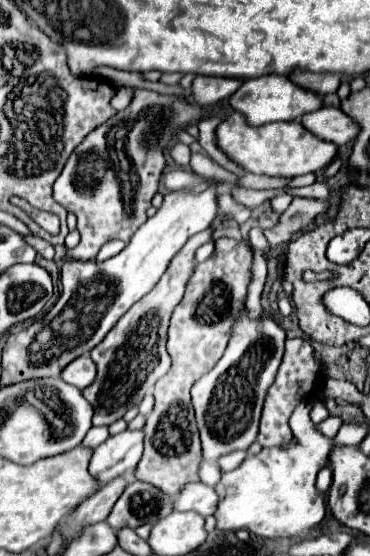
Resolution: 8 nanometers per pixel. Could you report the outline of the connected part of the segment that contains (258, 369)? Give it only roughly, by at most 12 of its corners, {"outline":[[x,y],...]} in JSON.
{"outline":[[244,310],[192,386],[204,460],[256,440],[286,332]]}

